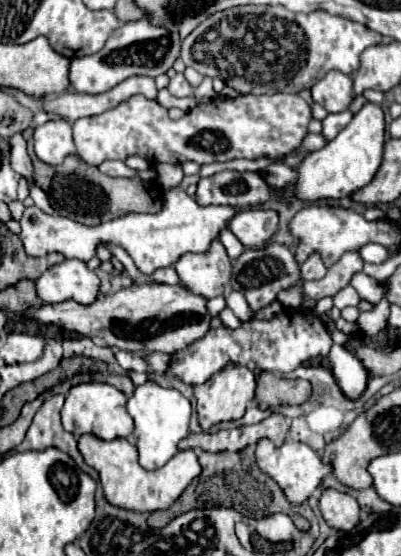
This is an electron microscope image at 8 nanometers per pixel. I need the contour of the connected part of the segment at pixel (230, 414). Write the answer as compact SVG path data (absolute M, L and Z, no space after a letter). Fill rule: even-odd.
M226 367L224 371L216 373L212 379L208 379L202 385L194 387L194 397L196 397L196 411L198 411L198 421L204 431L208 431L212 425L222 423L222 421L232 421L240 419L248 407L248 403L254 399L254 389L256 389L256 379L254 373L246 367Z

